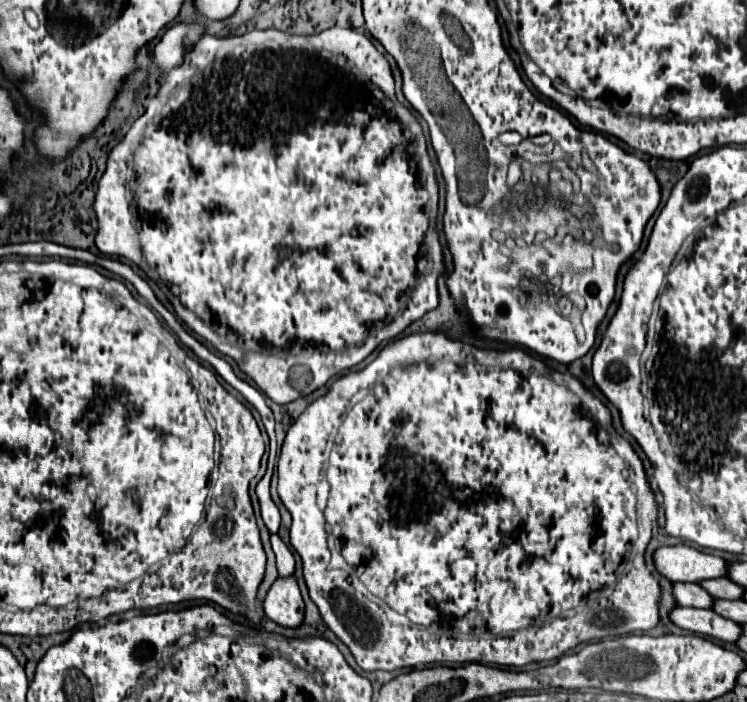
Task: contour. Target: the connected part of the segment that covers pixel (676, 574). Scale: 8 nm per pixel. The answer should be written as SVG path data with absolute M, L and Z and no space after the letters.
M687 544L661 546L655 550L653 560L657 572L671 582L701 582L705 578L725 576L727 572L723 558Z

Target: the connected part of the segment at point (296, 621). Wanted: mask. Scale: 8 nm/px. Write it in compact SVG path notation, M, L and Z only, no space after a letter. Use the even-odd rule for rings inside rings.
M285 576L285 578L277 578L273 582L273 586L269 588L265 602L263 602L263 610L267 614L267 618L275 620L281 626L299 626L303 620L303 598L299 592L299 584L297 578Z

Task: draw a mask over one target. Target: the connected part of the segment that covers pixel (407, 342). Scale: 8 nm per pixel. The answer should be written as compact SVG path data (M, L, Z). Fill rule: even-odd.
M425 332L425 334L411 334L411 336L404 336L404 337L401 337L401 340L397 340L397 342L393 342L393 344L389 344L389 346L385 346L385 348L383 348L383 350L381 350L381 352L379 352L379 358L377 358L377 360L375 360L375 362L372 362L372 363L370 363L370 364L368 364L368 365L367 365L367 366L366 366L366 367L365 367L365 368L363 368L363 370L359 370L359 372L349 372L349 374L347 374L347 376L343 376L343 378L339 378L339 380L337 380L337 382L335 382L335 384L333 384L333 386L331 386L331 390L329 390L329 392L327 392L327 394L325 394L325 396L323 396L323 398L317 398L317 400L315 400L315 402L313 402L313 404L309 404L309 408L307 408L307 410L305 410L305 412L303 412L303 414L301 414L301 416L299 416L299 418L297 418L297 420L295 420L295 422L293 422L293 426L291 426L291 428L289 428L289 432L287 432L287 438L285 438L285 442L283 442L283 450L281 450L281 456L279 456L279 466L277 466L277 470L279 470L279 486L277 486L277 492L279 492L279 498L281 498L281 502L283 502L283 504L285 504L285 508L287 508L287 510L289 510L289 512L291 512L291 518L293 518L293 524L291 524L291 546L293 546L293 548L295 548L295 550L297 550L297 552L299 552L299 554L301 554L301 560L303 560L303 574L305 574L305 582L307 582L307 588L309 588L309 596L311 596L311 600L313 600L313 602L315 602L315 604L317 604L317 608L319 608L319 612L321 612L321 616L323 616L323 620L325 620L325 624L327 624L327 626L329 626L329 628L331 628L331 630L333 630L333 632L335 632L335 634L337 634L337 638L339 638L339 640L341 640L341 642L343 642L343 644L347 644L347 646L349 646L349 650L351 650L351 652L353 652L353 656L355 656L355 660L357 660L357 664L359 664L359 666L361 666L361 668L363 668L363 670L365 670L365 672L373 672L373 670L389 670L389 672L393 672L393 670L397 670L397 668L405 668L405 666L423 666L423 664L433 664L433 662L479 662L479 664L501 664L501 666L525 666L525 664L529 664L529 662L537 662L537 660L553 660L553 658L559 658L559 656L561 656L561 654L563 654L563 652L567 652L567 650L571 650L571 648L575 648L575 646L577 646L577 644L581 644L581 642L589 642L589 640L601 640L601 638L607 638L607 636L623 636L623 634L631 634L631 632L635 632L635 630L651 630L651 628L653 628L653 626L657 626L657 622L659 622L659 620L657 620L657 604L659 604L659 584L657 584L657 580L655 580L655 578L653 578L653 576L651 576L651 574L649 574L649 572L647 572L647 568L645 568L645 562L643 562L643 550L645 550L645 546L647 546L647 542L649 542L649 541L650 541L650 540L651 540L651 537L652 537L652 530L653 530L653 528L654 528L654 527L656 527L656 526L657 526L657 524L658 524L658 523L657 523L657 518L658 518L658 506L657 506L657 501L656 501L656 498L655 498L655 495L654 495L654 493L653 493L653 491L652 491L652 489L651 489L651 486L650 486L650 482L649 482L649 478L648 478L648 477L647 477L647 475L646 475L646 472L643 472L643 466L641 466L641 460L639 460L639 458L637 458L637 454L635 454L635 452L633 452L633 448L631 448L631 446L627 446L627 442L625 442L625 440L623 440L623 438L621 438L621 436L619 436L619 434L617 434L617 432L615 432L615 430L613 430L613 426L611 426L611 414L609 414L609 410L607 410L607 412L606 412L606 410L607 410L607 406L605 406L605 404L603 404L603 402L601 402L601 400L597 400L597 398L595 398L595 396L594 396L594 395L593 395L593 394L591 394L591 391L590 391L590 390L588 390L588 389L587 389L587 388L585 388L585 387L584 387L584 385L583 385L583 384L582 384L582 383L581 383L581 382L579 382L579 380L577 380L577 378L573 378L573 375L571 375L571 374L570 374L570 373L568 373L568 372L565 372L565 373L563 373L563 372L561 372L561 371L558 371L558 372L557 372L557 371L556 371L556 370L554 370L554 369L552 369L552 370L549 370L549 368L547 368L547 366L545 366L545 364L543 364L543 362L541 362L541 360L533 360L533 358L531 358L531 356L529 356L529 354L525 354L525 352L523 352L523 350L519 350L519 348L511 348L511 350L505 350L505 352L497 352L497 350L479 350L479 348L475 348L475 346L469 346L469 344L461 344L461 342L451 342L451 340L449 340L449 338L447 338L447 336L445 336L445 334L433 334L433 332ZM351 390L361 390L361 392L367 392L367 396L363 396L363 408L359 408L359 416L351 416L351 420L347 420L347 424L343 424L343 428L339 428L339 427L340 427L340 424L341 424L341 422L342 422L342 421L341 421L341 420L343 420L343 412L347 412L347 404L351 404ZM363 416L367 416L367 418L369 418L369 416L371 416L371 420L367 420L367 424L377 424L377 432L363 432ZM643 486L649 486L649 490L651 490L651 494L653 494L653 502L655 502L655 518L653 518L653 526L651 526L651 536L649 536L649 526L647 526L647 528L645 528L645 532L643 532L643 534L641 534L641 536L639 536L639 540L637 540L637 522L639 522L639 500L641 500L641 504L643 504L643 496L641 496L641 494L639 494L639 492L641 492L641 490L643 490ZM326 525L330 525L330 526L331 526L331 528L332 528L332 529L331 529L331 535L329 535L329 534L328 534L328 532L327 532L327 530L326 530ZM328 537L335 537L335 538L336 538L336 539L337 539L337 541L338 541L338 542L339 542L339 543L338 543L338 544L339 544L339 545L340 545L340 549L338 549L338 551L336 551L336 552L335 552L335 553L341 553L341 554L343 554L343 556L341 556L341 557L343 557L343 558L344 558L344 560L345 560L345 562L344 562L344 564L342 564L342 565L339 565L339 566L338 566L338 567L333 567L333 568L330 568L330 567L329 567L329 563L330 563L330 562L331 562L331 559L332 559L332 557L337 557L337 556L332 556L332 555L331 555L331 551L330 551L330 549L329 549L329 546L328 546ZM633 540L635 540L635 548L633 548L633 552L631 552L631 554L633 554L633 556L631 556L631 566L629 566L629 570L627 570L627 572L623 572L623 570L625 570L625 568L621 568L621 564L623 564L623 560L625 560L625 554L627 554L627 552L629 552L629 548L631 548L631 544L633 544ZM357 577L359 577L359 579L360 579L360 580L361 580L361 582L362 582L362 583L363 583L363 584L365 584L365 586L367 586L367 590L368 590L368 591L369 591L369 588L371 588L371 592L370 592L370 595L365 595L365 594L363 594L363 593L361 593L361 592L358 592L358 591L356 591L356 589L355 589L355 588L354 588L354 583L355 583L355 582L356 582L356 580L357 580ZM603 586L611 586L611 588L615 588L615 596L597 596L597 598L595 598L595 600L587 600L587 596L589 596L589 594L591 594L591 592L597 592L597 590L601 590L601 588L603 588ZM349 597L351 597L351 598L353 598L353 599L354 599L354 600L355 600L355 604L360 604L360 605L361 605L361 606L365 606L365 610L367 610L367 613L368 613L368 614L369 614L369 616L370 616L370 617L371 617L371 620L353 620L353 612L351 612L351 600L349 600ZM390 610L395 610L395 612L399 612L399 614L405 614L405 616L407 616L407 618L409 618L409 620L411 620L411 622L413 622L413 624L411 624L411 626L397 626L397 624L391 624L391 622L392 622L392 617L391 617L391 616L390 616L390 612L391 612L391 611L390 611Z

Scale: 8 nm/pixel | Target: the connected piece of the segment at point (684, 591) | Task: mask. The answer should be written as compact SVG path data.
M673 584L673 592L675 592L675 602L679 606L711 608L713 604L713 596L699 584Z

